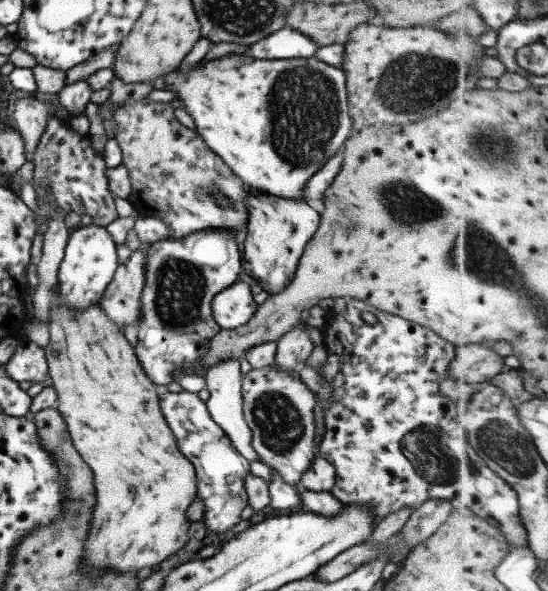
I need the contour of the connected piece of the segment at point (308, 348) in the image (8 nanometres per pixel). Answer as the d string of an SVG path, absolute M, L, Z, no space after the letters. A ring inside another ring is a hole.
M293 324L287 332L277 338L274 353L275 368L279 370L298 369L313 351L313 343L307 336L307 324Z

